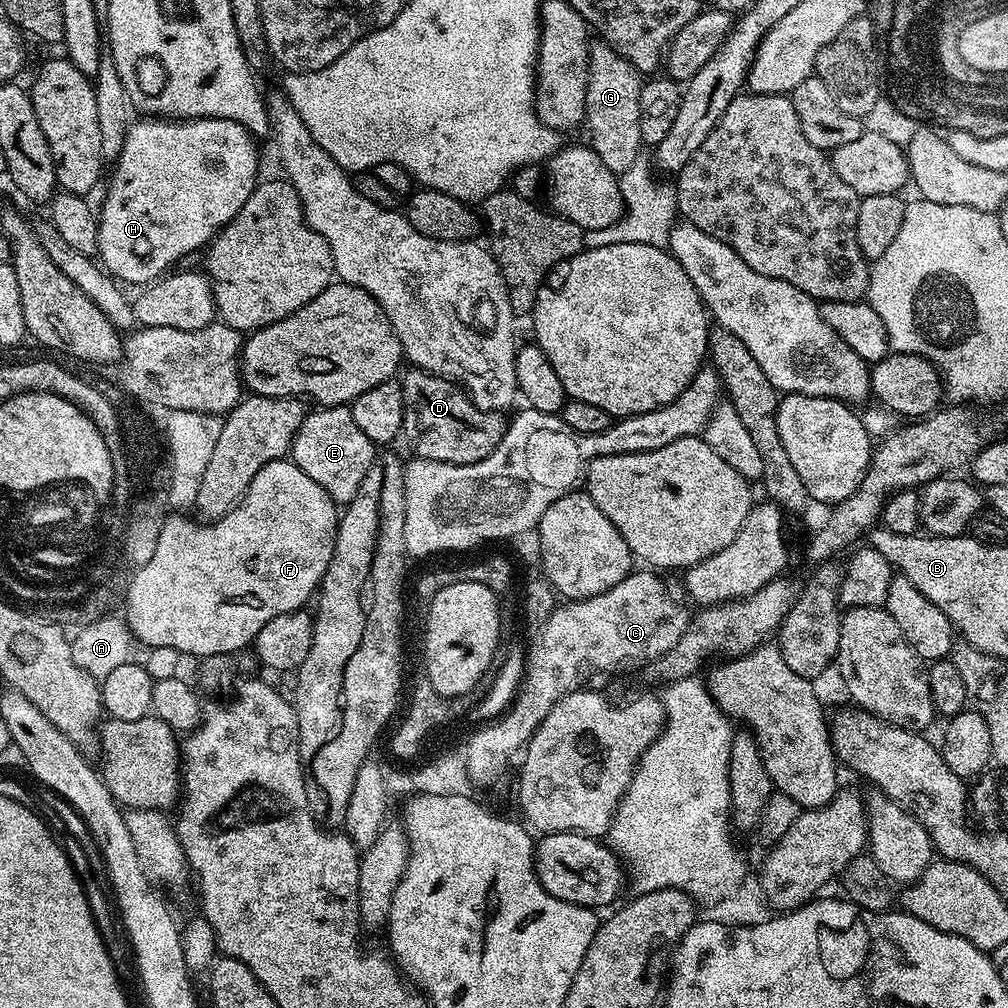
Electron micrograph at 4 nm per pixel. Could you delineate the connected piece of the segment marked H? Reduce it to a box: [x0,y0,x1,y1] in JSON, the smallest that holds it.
[96,118,260,286]

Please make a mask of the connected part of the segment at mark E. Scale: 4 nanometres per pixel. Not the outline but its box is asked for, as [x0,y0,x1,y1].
[290,406,378,506]

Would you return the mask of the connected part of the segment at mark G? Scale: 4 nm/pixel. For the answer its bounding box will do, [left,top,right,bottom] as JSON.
[584,40,643,176]

